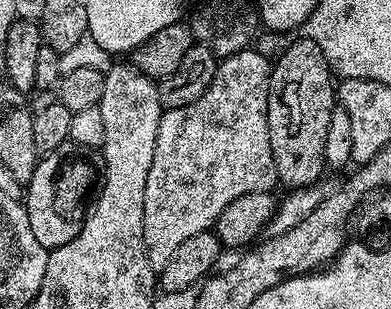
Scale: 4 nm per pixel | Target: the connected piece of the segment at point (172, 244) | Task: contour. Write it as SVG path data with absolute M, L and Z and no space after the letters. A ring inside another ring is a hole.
M254 47L246 48L232 56L225 56L219 60L219 68L215 71L213 82L197 102L180 108L169 108L164 111L161 122L157 126L157 146L153 150L153 166L149 166L149 178L145 178L145 218L143 219L143 233L145 234L145 250L149 258L149 266L156 274L162 272L169 258L173 258L173 250L185 242L185 238L193 238L193 234L208 231L214 225L215 219L233 202L233 198L241 198L241 194L250 192L266 192L274 189L277 184L275 167L273 166L273 150L269 146L269 126L267 125L267 87L271 81L272 61L262 56L262 51L255 52Z

